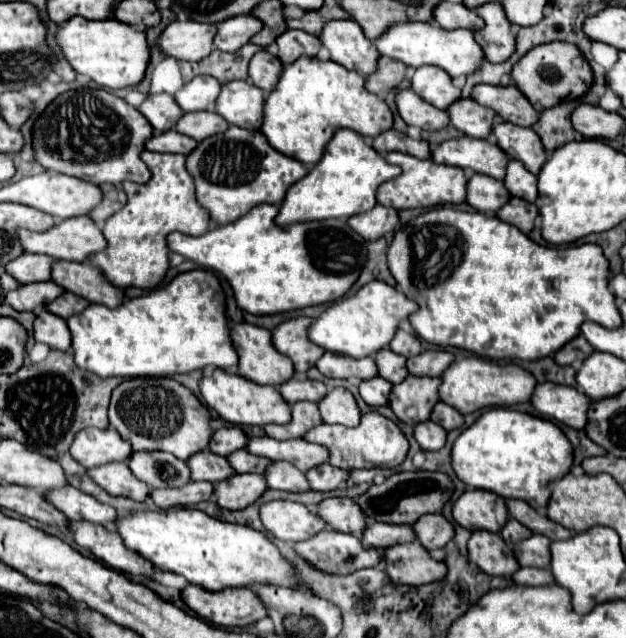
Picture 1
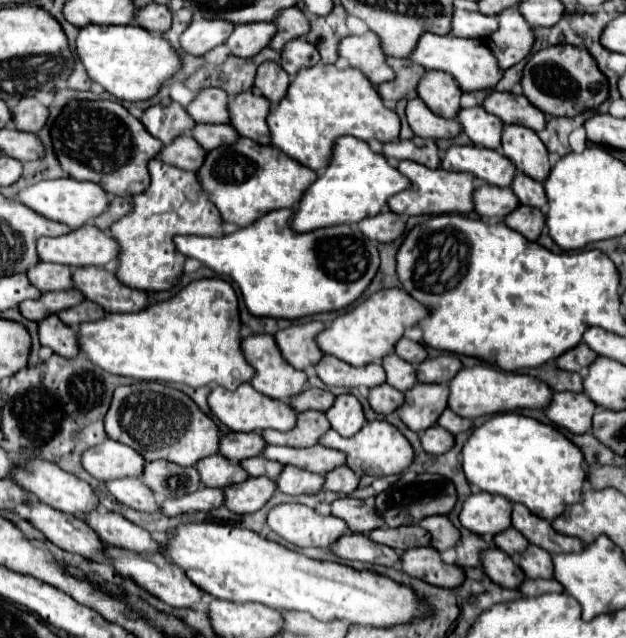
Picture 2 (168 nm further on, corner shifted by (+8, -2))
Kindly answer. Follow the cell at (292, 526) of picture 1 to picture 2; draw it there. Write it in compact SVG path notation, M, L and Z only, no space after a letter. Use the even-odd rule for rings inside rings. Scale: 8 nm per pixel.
M278 504L268 516L266 524L286 542L300 548L330 548L342 534L348 532L344 520L336 516L320 516L302 504Z

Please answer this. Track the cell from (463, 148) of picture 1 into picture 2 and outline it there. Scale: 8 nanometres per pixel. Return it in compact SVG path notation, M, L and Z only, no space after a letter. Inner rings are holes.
M450 146L440 162L444 170L470 172L476 178L494 184L510 186L516 166L498 150L488 150L480 146Z

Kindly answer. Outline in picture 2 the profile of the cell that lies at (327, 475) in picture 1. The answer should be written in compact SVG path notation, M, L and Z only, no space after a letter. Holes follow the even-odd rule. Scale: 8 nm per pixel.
M338 466L336 470L324 474L324 490L338 494L352 494L358 486L358 476L348 466Z

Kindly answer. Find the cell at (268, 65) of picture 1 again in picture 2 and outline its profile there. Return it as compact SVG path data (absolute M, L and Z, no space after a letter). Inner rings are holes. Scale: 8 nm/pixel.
M262 62L258 66L254 88L264 98L268 98L272 104L276 104L276 102L280 102L280 98L284 98L288 84L290 84L290 76L282 70L282 66L278 62Z

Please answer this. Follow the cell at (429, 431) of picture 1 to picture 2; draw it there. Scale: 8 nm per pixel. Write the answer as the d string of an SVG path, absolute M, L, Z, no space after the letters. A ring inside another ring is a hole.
M432 426L420 434L420 442L428 454L444 454L454 446L454 436L440 426Z

